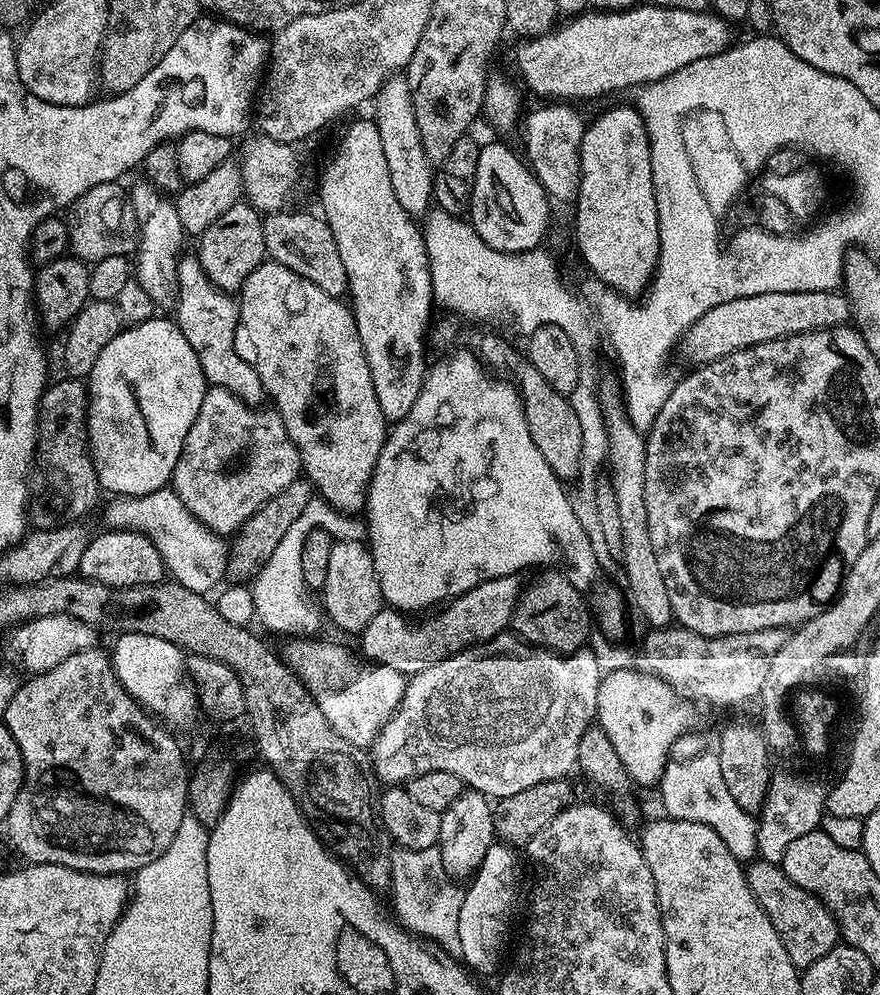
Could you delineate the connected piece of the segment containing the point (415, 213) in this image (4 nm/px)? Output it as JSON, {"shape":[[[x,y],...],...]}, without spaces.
{"shape":[[[400,74],[389,76],[375,95],[375,104],[374,123],[378,126],[378,134],[382,134],[382,150],[386,154],[386,166],[390,169],[390,186],[394,186],[394,194],[398,202],[402,202],[402,210],[409,212],[413,218],[427,217],[434,204],[434,164],[422,146],[422,134],[418,134],[418,118],[414,118],[414,102],[407,79]]]}

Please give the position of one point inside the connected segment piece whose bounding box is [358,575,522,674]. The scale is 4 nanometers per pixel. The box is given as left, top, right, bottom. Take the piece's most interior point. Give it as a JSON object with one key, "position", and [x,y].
{"position":[476,617]}

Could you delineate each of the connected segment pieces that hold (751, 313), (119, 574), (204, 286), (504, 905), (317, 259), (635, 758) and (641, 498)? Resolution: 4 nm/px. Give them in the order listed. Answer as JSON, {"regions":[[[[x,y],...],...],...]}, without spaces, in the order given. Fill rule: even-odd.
{"regions":[[[[836,290],[750,294],[706,310],[706,314],[702,314],[702,318],[698,318],[698,322],[694,322],[694,326],[685,332],[684,339],[678,345],[678,352],[689,360],[689,365],[709,364],[726,354],[734,354],[762,342],[847,325],[851,315],[852,306],[847,295]]],[[[128,528],[103,530],[89,539],[82,554],[79,575],[85,580],[93,580],[111,588],[133,588],[139,584],[158,584],[165,579],[164,562],[154,542],[140,532]]],[[[181,255],[176,262],[175,308],[174,323],[180,327],[182,334],[186,334],[186,342],[194,346],[194,354],[198,354],[198,362],[202,362],[204,377],[208,379],[209,385],[230,390],[246,404],[259,405],[266,396],[260,375],[247,359],[244,361],[240,357],[236,349],[240,318],[237,301],[229,293],[214,286],[210,278],[206,278],[206,270],[202,270],[195,255]]],[[[494,842],[471,877],[472,885],[464,888],[462,910],[458,910],[458,942],[462,942],[460,958],[481,977],[495,977],[501,971],[500,959],[508,944],[508,931],[520,908],[520,860],[522,864],[521,853],[511,844]]],[[[277,210],[263,219],[263,242],[267,257],[286,266],[287,269],[294,270],[300,277],[306,278],[331,296],[338,298],[345,295],[345,267],[342,266],[341,254],[338,253],[338,246],[329,224],[317,213],[314,215],[308,212],[288,211]]],[[[635,667],[620,669],[601,679],[596,720],[606,730],[606,738],[610,738],[618,758],[622,758],[633,785],[659,785],[664,779],[664,768],[670,763],[671,746],[697,727],[697,705],[649,671],[636,671]]],[[[613,382],[612,385],[601,383],[598,388],[600,397],[600,410],[604,413],[604,425],[608,431],[608,455],[607,467],[616,468],[616,476],[611,477],[612,489],[618,502],[618,519],[622,521],[622,540],[624,553],[622,555],[622,576],[628,579],[628,592],[632,595],[632,604],[644,615],[644,620],[649,629],[664,629],[673,623],[674,617],[670,606],[670,590],[666,590],[666,581],[662,578],[662,569],[658,566],[658,558],[654,558],[654,546],[650,546],[650,526],[646,522],[646,482],[644,471],[646,470],[646,450],[644,449],[645,437],[634,427],[628,417],[628,409],[625,408],[621,398],[621,385]]]]}

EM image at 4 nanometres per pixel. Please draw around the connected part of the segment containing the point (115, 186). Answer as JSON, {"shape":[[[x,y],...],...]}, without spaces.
{"shape":[[[123,183],[99,184],[86,194],[82,194],[70,209],[72,217],[67,217],[68,246],[71,255],[89,265],[111,256],[131,257],[138,243],[136,215],[131,195],[123,188]]]}

